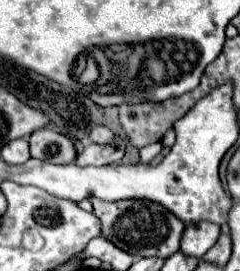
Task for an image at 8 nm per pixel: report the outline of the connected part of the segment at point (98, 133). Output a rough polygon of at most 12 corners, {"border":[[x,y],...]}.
{"border":[[94,127],[90,139],[108,145],[114,133],[108,127]]}

